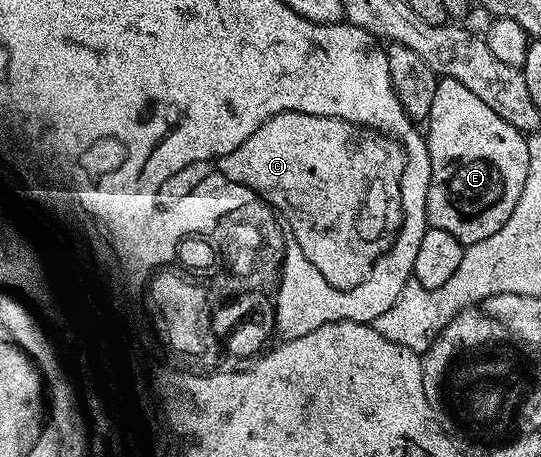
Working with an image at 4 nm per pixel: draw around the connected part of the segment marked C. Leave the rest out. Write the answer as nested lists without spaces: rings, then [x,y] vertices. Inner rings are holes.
[[[286,111],[269,117],[269,121],[265,121],[265,125],[261,125],[252,135],[245,137],[245,141],[241,141],[241,145],[237,145],[237,149],[233,149],[233,153],[225,153],[221,156],[217,160],[217,171],[218,174],[229,177],[229,181],[237,181],[237,185],[245,185],[249,189],[253,189],[265,202],[272,203],[283,215],[293,242],[301,245],[301,253],[305,253],[305,257],[309,257],[309,261],[313,261],[317,273],[321,273],[334,287],[348,291],[350,287],[361,285],[365,281],[365,277],[369,277],[369,273],[375,267],[375,262],[382,259],[391,250],[393,241],[399,235],[399,226],[403,223],[402,174],[405,173],[406,160],[403,147],[396,139],[383,135],[379,131],[372,131],[370,127],[358,127],[356,123],[347,123],[344,119],[337,117],[306,115],[305,113],[292,114],[292,112]]]

